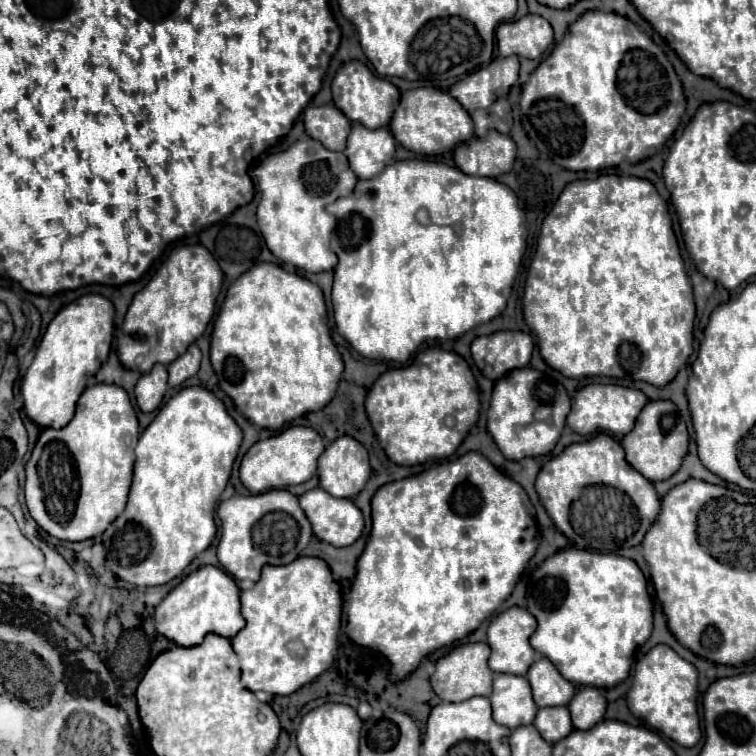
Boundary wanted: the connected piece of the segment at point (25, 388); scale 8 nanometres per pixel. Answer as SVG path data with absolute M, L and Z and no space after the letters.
M87 294L61 308L51 320L21 384L25 414L39 428L63 428L71 422L75 404L85 390L87 380L109 356L113 340L113 316L115 308L105 296Z

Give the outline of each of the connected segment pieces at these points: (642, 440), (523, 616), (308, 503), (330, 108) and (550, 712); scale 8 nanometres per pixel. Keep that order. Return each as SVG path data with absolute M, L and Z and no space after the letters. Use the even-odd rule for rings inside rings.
M669 400L647 402L643 412L639 414L635 428L621 440L621 446L627 454L627 462L649 482L671 478L679 470L683 456L687 454L687 444L689 444L689 432L685 420L681 418L679 408Z
M513 606L499 616L493 618L487 630L487 644L491 646L491 658L489 658L489 668L499 674L515 674L515 676L525 676L531 664L535 662L535 650L529 644L531 634L537 630L537 620L519 606Z
M313 488L299 496L299 504L313 526L313 534L333 546L351 546L363 532L363 514L353 500L339 500Z
M333 104L325 106L309 106L303 112L305 132L321 142L331 152L343 152L347 144L347 136L351 130L351 122L335 108Z
M565 706L563 708L539 708L533 724L549 744L563 740L573 730L571 716Z

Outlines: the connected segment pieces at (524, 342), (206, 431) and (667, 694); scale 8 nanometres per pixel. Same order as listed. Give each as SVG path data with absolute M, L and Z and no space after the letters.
M495 332L475 338L471 354L475 366L489 380L499 380L515 368L525 368L531 360L533 338L525 332Z
M201 386L183 388L159 410L155 420L141 434L135 448L137 458L127 508L103 534L107 566L113 574L135 586L161 586L181 576L191 560L211 546L217 532L215 506L229 482L241 438L243 432L227 414L225 404L213 392Z
M665 644L655 646L635 664L633 686L627 694L627 706L631 714L673 742L689 748L701 738L697 716L697 670L693 664L677 656L677 652Z

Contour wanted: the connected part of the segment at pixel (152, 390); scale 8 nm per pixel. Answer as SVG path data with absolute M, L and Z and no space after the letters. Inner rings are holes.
M155 364L155 368L143 374L135 386L135 400L141 412L153 412L159 408L167 390L167 368Z

